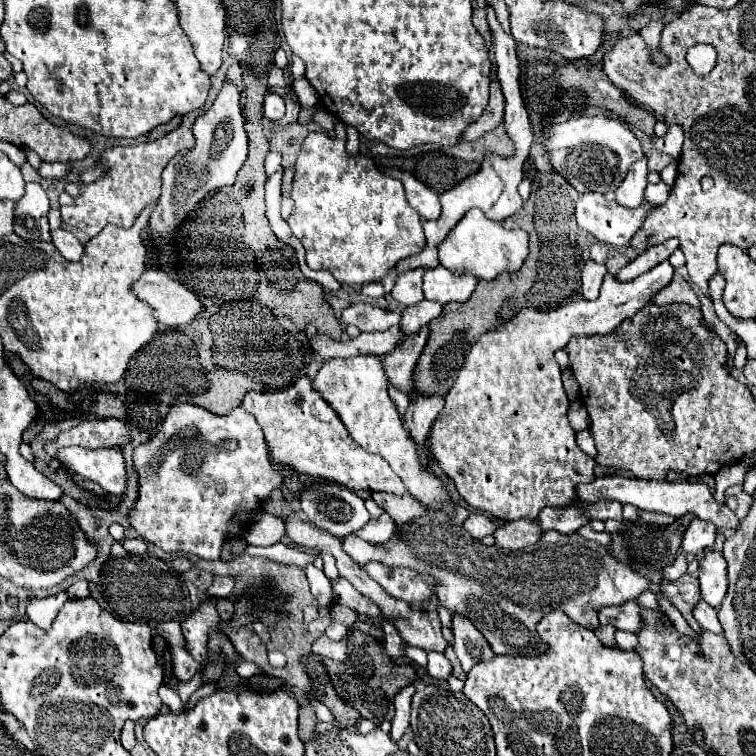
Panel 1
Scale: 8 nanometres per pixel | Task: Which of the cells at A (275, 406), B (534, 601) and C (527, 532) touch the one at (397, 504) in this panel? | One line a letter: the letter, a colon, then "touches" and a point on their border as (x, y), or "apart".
A: touches (389, 492)
B: touches (415, 518)
C: apart

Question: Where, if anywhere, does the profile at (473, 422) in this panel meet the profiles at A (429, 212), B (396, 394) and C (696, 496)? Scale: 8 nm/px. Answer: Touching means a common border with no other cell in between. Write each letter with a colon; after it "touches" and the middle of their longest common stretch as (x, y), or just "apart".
A: apart
B: apart
C: touches (580, 483)

